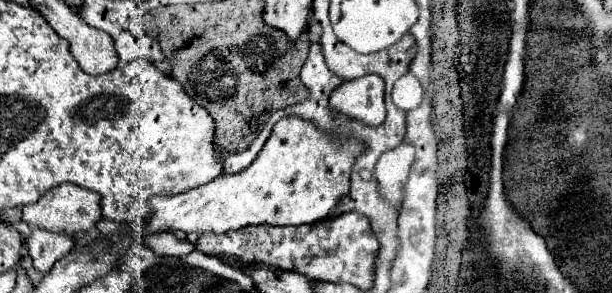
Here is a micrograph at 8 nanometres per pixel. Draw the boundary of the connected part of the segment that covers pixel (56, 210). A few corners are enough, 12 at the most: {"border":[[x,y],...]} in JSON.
{"border":[[59,185],[23,207],[23,221],[55,233],[89,233],[99,193]]}

